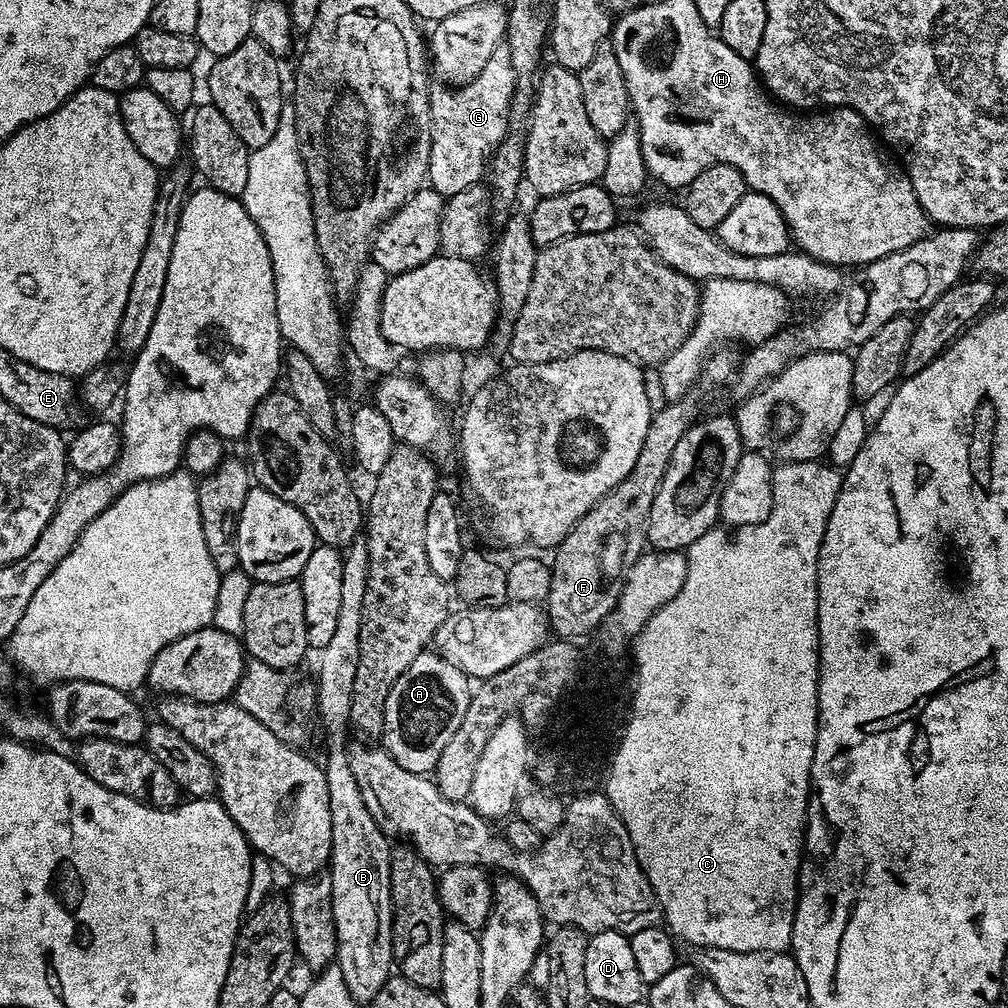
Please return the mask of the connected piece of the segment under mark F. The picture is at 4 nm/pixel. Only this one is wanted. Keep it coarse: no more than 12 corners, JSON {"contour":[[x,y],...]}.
{"contour":[[696,386],[665,403],[634,470],[556,545],[557,637],[599,629],[649,547],[650,510]]}

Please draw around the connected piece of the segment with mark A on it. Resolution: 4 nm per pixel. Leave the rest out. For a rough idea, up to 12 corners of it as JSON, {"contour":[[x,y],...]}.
{"contour":[[420,652],[388,691],[384,751],[431,773],[470,677]]}

